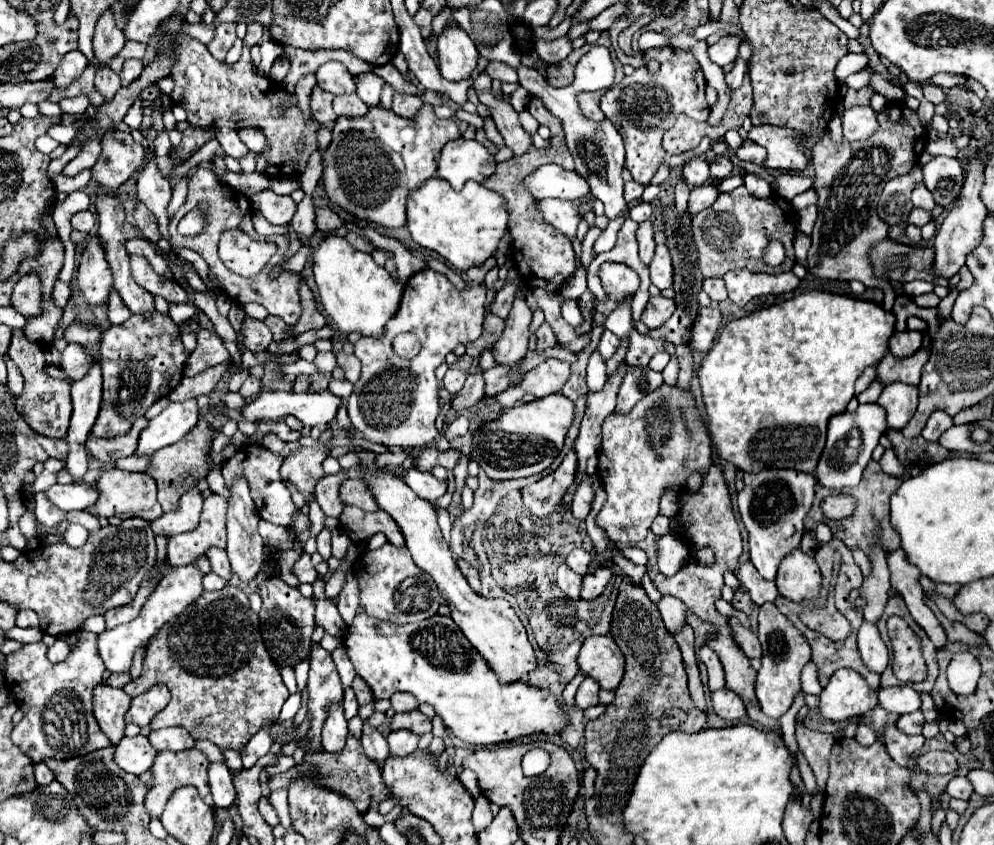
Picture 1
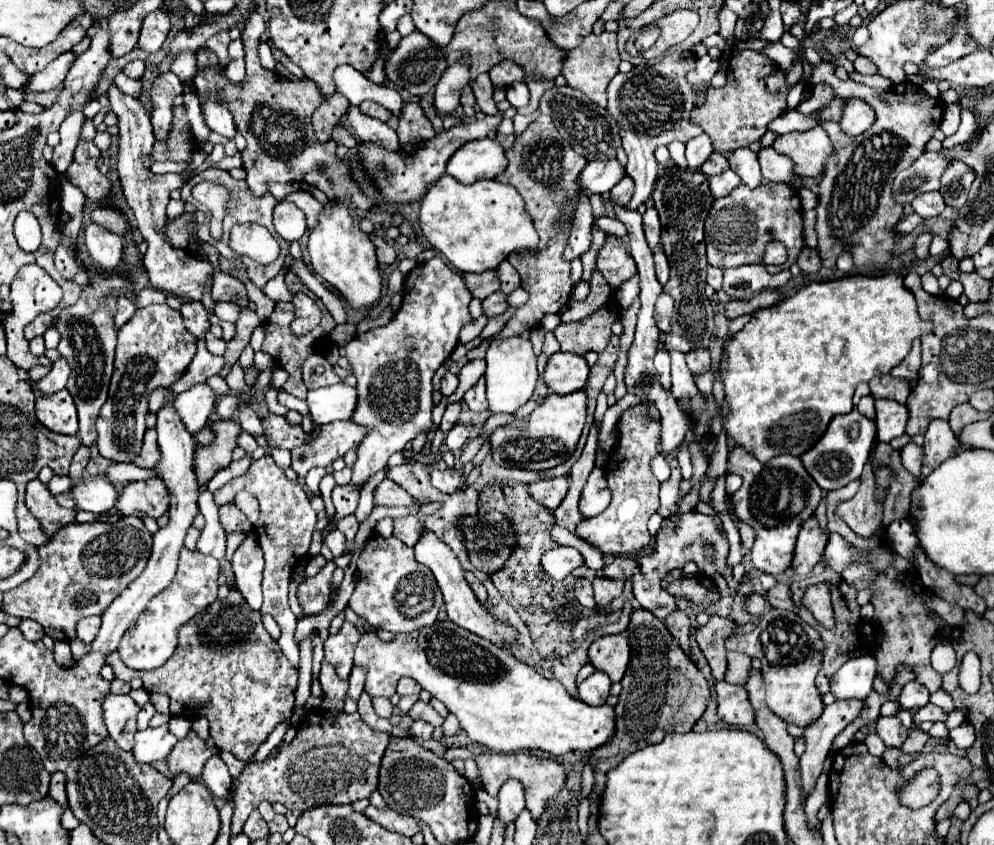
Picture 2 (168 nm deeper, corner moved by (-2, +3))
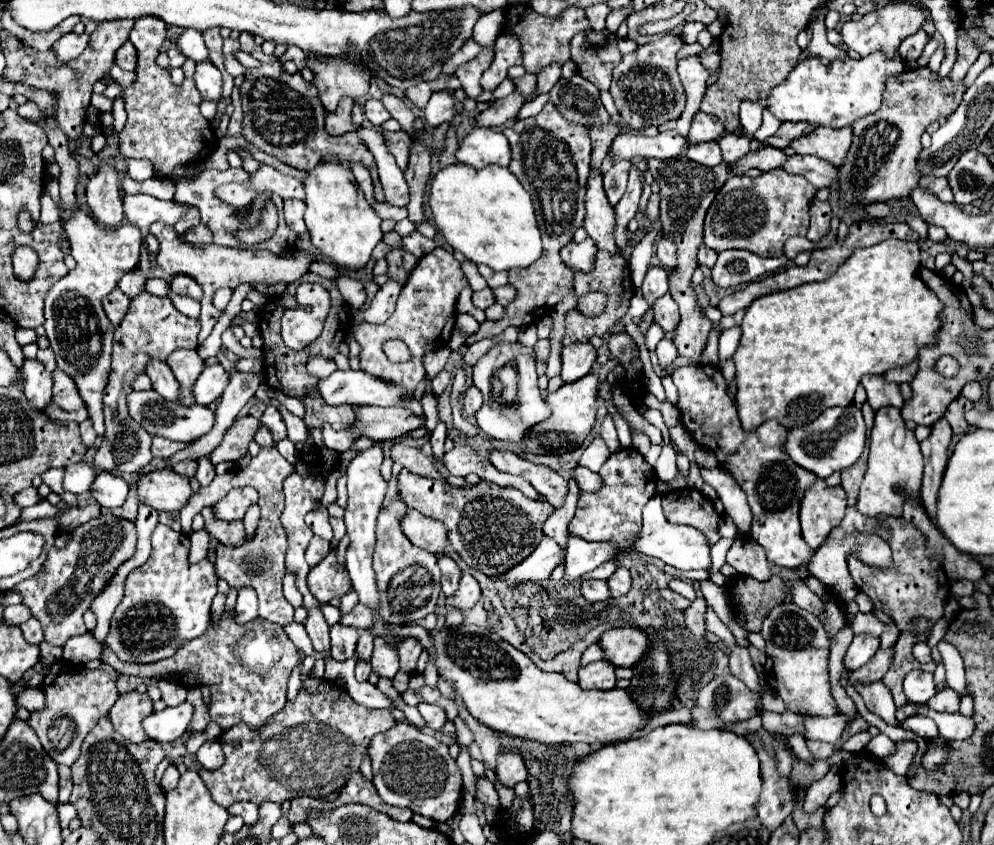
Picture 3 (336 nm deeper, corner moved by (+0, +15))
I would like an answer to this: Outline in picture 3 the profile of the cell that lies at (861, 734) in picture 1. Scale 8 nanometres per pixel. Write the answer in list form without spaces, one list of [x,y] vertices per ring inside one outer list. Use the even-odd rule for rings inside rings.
[[[878,734],[878,736],[874,736],[872,740],[870,740],[870,744],[866,746],[866,750],[868,752],[872,752],[872,756],[876,756],[876,758],[886,758],[886,756],[890,756],[896,748],[894,748],[896,744],[886,736],[886,734]]]

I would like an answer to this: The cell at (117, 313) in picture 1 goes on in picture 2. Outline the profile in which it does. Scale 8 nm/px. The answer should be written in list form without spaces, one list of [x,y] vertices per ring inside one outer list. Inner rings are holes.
[[[118,298],[118,312],[116,312],[116,326],[120,328],[122,324],[126,324],[130,318],[132,318],[132,314],[136,312],[136,308],[134,308],[134,304],[130,302],[130,300],[126,300],[126,298]]]

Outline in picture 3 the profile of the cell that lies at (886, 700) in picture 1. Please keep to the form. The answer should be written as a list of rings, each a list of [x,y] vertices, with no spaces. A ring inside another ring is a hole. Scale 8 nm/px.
[[[912,670],[904,680],[904,694],[908,696],[908,702],[914,704],[926,704],[936,694],[934,674]]]

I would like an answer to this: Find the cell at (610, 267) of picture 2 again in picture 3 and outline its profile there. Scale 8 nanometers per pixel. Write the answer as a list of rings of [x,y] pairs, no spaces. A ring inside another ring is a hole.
[[[590,170],[588,190],[586,190],[586,218],[584,230],[596,242],[598,250],[606,250],[616,254],[618,248],[614,244],[614,208],[606,200],[602,188],[602,170]]]

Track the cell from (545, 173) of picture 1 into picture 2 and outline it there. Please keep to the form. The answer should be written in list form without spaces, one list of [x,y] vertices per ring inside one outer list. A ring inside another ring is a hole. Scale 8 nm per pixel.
[[[616,158],[606,162],[588,162],[578,176],[578,190],[586,194],[610,192],[624,174],[626,172]]]

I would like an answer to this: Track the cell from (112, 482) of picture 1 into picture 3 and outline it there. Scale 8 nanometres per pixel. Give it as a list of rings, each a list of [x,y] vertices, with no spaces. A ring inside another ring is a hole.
[[[154,470],[138,480],[140,502],[146,502],[158,512],[180,512],[190,496],[192,488],[188,476],[180,476],[174,470]]]

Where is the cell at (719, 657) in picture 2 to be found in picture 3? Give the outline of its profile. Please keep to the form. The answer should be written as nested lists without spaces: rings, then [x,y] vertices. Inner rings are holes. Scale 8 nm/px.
[[[696,598],[686,610],[684,610],[684,622],[690,628],[692,634],[702,636],[704,634],[704,612],[706,612],[706,600]]]

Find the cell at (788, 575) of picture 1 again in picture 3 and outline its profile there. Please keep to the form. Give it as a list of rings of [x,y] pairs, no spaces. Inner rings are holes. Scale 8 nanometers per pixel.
[[[818,478],[802,496],[800,502],[800,522],[802,536],[810,548],[818,548],[830,534],[832,528],[840,524],[846,512],[846,492],[842,486],[830,488],[822,478]]]

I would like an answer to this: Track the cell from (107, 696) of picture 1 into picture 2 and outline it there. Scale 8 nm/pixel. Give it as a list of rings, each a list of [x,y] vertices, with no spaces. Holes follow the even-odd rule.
[[[108,694],[102,702],[102,710],[110,738],[114,738],[114,742],[122,750],[132,750],[136,732],[136,714],[140,710],[136,702],[128,694]]]

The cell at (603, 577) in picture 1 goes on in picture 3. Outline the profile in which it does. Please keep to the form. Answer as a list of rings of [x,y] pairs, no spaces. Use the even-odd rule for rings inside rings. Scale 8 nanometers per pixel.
[[[618,566],[616,572],[614,572],[614,574],[610,576],[610,580],[608,580],[612,598],[620,598],[620,596],[624,596],[624,594],[630,590],[630,584],[632,584],[632,578],[630,578],[628,568]]]

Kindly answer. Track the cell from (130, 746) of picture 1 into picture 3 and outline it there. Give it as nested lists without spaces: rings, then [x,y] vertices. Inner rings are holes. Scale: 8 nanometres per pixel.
[[[180,704],[174,708],[164,708],[162,712],[154,712],[148,718],[144,718],[144,730],[150,736],[150,740],[156,742],[174,742],[178,740],[192,720],[192,704]]]

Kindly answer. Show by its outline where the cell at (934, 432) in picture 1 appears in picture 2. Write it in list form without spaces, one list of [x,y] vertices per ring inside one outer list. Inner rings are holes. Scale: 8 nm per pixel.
[[[932,420],[924,434],[924,464],[922,476],[930,474],[936,466],[940,466],[946,458],[952,456],[952,450],[958,446],[958,440],[948,426],[946,420]]]

